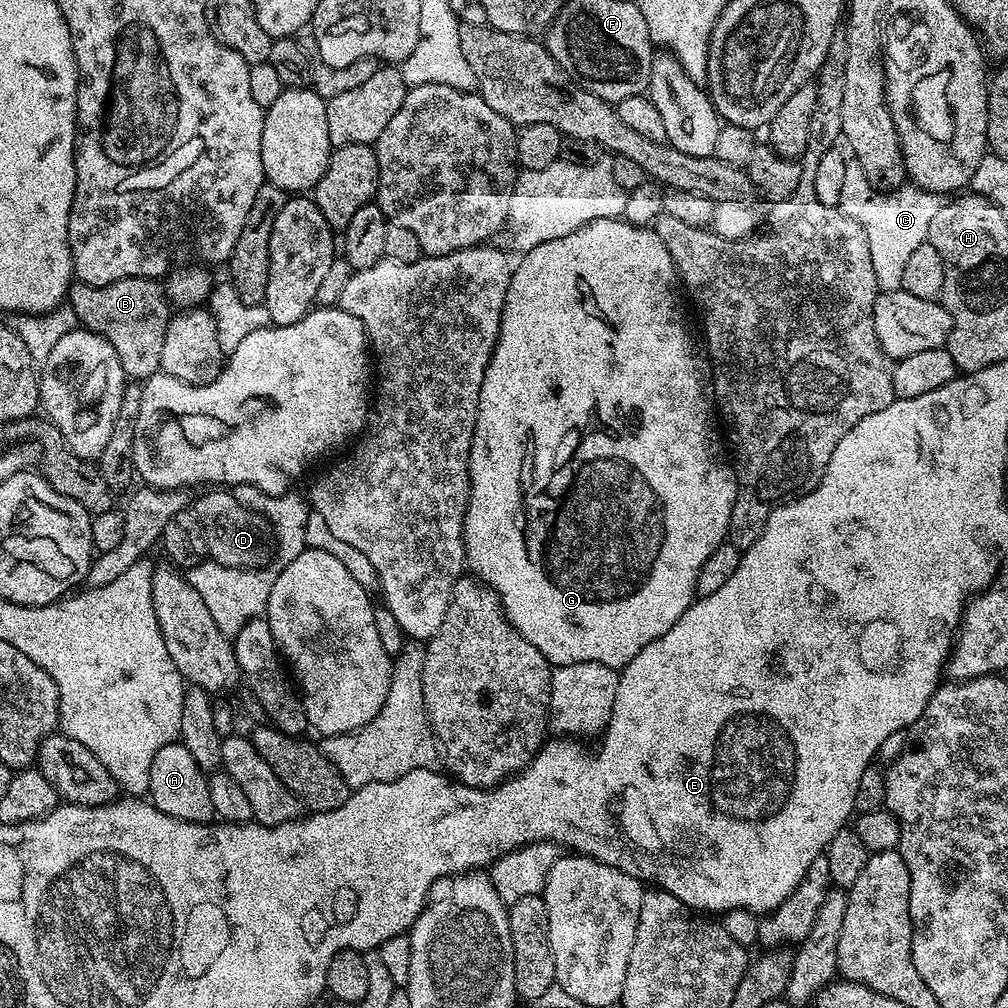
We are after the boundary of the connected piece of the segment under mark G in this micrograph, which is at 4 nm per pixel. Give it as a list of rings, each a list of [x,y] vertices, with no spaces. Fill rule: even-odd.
[[[598,218],[586,222],[578,230],[566,234],[562,238],[554,238],[550,242],[542,242],[542,246],[534,246],[534,250],[523,253],[518,263],[513,267],[510,278],[510,290],[506,294],[506,302],[502,310],[502,322],[498,342],[494,346],[494,354],[486,366],[486,374],[482,378],[482,390],[478,398],[478,414],[470,446],[470,462],[468,463],[468,514],[466,517],[466,543],[464,554],[469,569],[479,579],[483,580],[489,588],[493,588],[500,595],[500,605],[504,607],[504,615],[518,631],[526,642],[538,646],[538,650],[553,666],[570,664],[574,662],[602,662],[602,666],[610,666],[617,670],[623,669],[634,657],[639,656],[641,650],[654,638],[666,634],[678,618],[694,603],[696,596],[696,583],[698,570],[702,570],[702,562],[710,558],[718,550],[718,546],[725,543],[728,534],[728,523],[736,505],[738,491],[738,477],[733,465],[724,457],[723,443],[716,444],[712,437],[712,412],[714,416],[714,389],[710,383],[710,372],[706,367],[705,357],[696,349],[692,341],[692,332],[684,321],[684,308],[680,305],[680,292],[678,287],[678,273],[674,262],[670,258],[670,250],[666,250],[666,242],[658,238],[658,234],[651,227],[637,226],[628,223],[623,218]]]

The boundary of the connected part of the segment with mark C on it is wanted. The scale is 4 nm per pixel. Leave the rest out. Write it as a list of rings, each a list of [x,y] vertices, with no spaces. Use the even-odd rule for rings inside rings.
[[[854,158],[849,159],[839,208],[848,217],[860,221],[860,225],[866,230],[875,278],[881,291],[901,289],[906,263],[914,254],[914,250],[928,240],[930,223],[934,220],[941,203],[941,197],[937,193],[928,192],[913,184],[901,185],[891,192],[879,190],[873,187],[865,176],[861,163]]]

